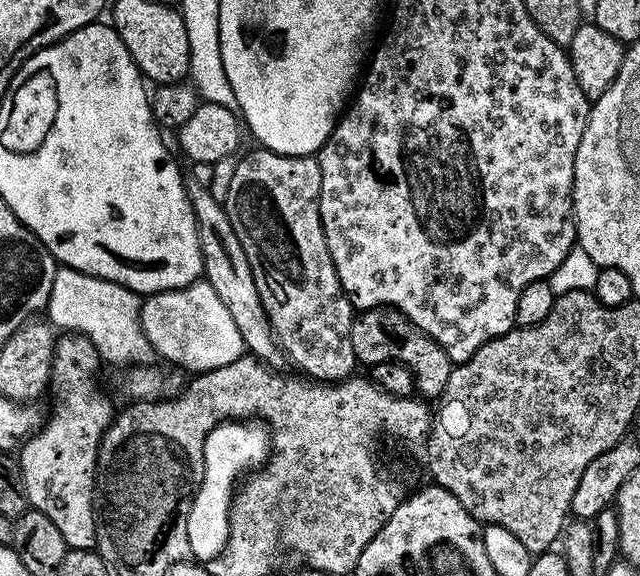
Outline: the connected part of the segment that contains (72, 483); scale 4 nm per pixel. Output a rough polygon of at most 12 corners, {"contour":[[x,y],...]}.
{"contour":[[85,335],[56,336],[55,410],[17,453],[28,506],[94,550],[117,412]]}

